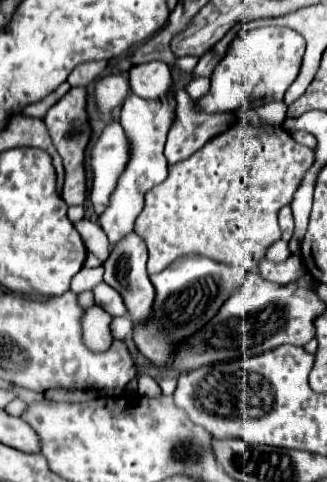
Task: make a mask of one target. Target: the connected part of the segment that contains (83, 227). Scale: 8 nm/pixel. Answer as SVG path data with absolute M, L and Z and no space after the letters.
M80 219L80 221L74 223L74 227L78 229L78 233L80 233L80 237L82 237L86 249L88 249L90 253L94 253L98 259L104 261L104 259L108 257L110 243L108 243L108 239L106 239L106 233L100 229L100 225L98 225L98 223L92 223L92 221L88 221L88 219Z

